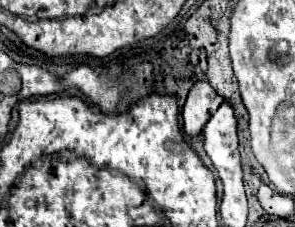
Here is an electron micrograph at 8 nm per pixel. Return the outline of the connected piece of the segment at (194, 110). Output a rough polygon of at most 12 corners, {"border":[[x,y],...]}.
{"border":[[197,81],[183,105],[185,133],[197,135],[223,97]]}

